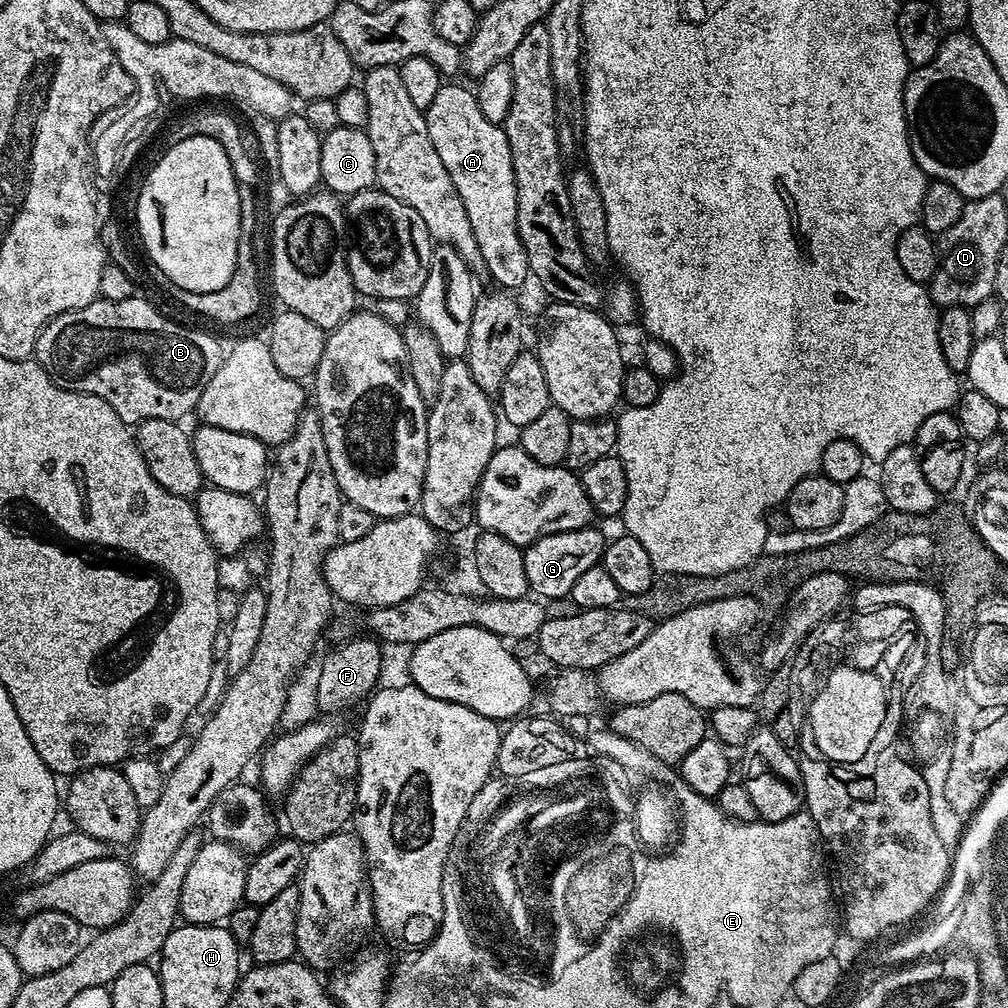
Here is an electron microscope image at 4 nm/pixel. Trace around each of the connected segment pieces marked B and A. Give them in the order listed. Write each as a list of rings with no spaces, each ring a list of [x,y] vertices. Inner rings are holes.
[[[139,295],[122,302],[98,298],[84,308],[56,316],[40,331],[34,359],[60,388],[68,392],[85,392],[110,402],[114,414],[129,426],[150,418],[179,421],[184,418],[180,416],[195,409],[198,398],[202,398],[202,390],[206,390],[206,382],[214,378],[222,359],[222,347],[210,333],[183,328],[167,320],[150,301],[140,299]]]
[[[456,82],[441,83],[434,102],[430,102],[424,112],[430,142],[434,142],[434,150],[438,150],[438,158],[442,158],[442,166],[446,166],[458,190],[462,206],[466,206],[486,272],[500,283],[497,285],[501,289],[517,290],[530,280],[530,273],[526,250],[518,234],[518,202],[510,142],[503,127],[482,114],[475,91],[452,83]]]

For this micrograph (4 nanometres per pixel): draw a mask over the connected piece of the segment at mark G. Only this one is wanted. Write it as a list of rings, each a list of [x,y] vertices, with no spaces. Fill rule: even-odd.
[[[596,526],[569,532],[555,532],[538,538],[533,544],[524,548],[529,589],[545,601],[560,600],[563,596],[565,599],[571,593],[574,582],[578,582],[579,576],[586,570],[590,570],[590,566],[603,561],[605,543],[606,536],[603,536]]]

